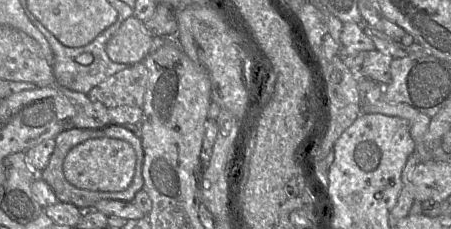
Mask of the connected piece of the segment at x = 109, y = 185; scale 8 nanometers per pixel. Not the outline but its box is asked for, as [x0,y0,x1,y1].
[63,138,136,192]

